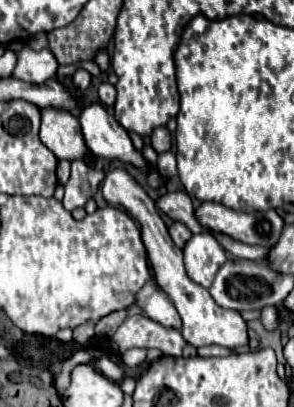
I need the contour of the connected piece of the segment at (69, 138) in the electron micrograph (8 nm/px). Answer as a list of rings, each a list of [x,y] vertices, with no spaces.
[[[41,109],[41,141],[55,153],[57,159],[83,159],[87,145],[79,127],[79,119],[69,111]]]

